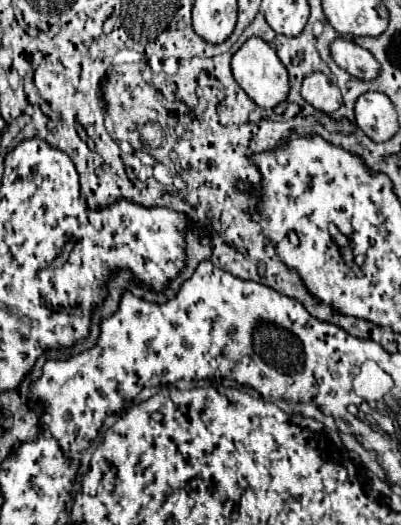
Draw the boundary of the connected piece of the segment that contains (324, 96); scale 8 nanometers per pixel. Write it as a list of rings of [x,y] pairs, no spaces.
[[[311,73],[303,79],[301,97],[323,113],[333,113],[341,107],[339,87],[323,73]]]

